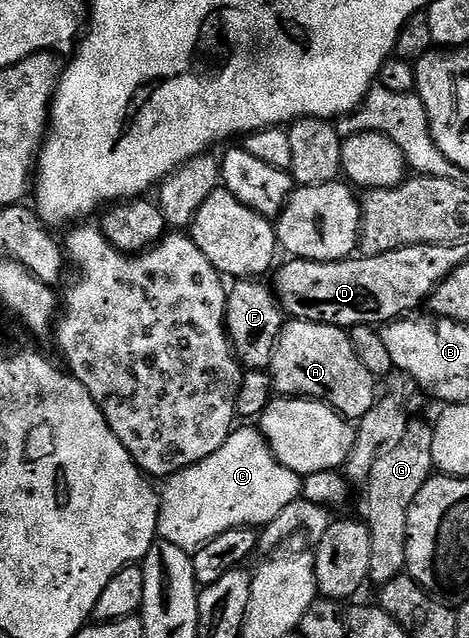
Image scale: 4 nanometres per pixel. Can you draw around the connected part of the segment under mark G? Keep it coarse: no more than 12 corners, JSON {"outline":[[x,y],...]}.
{"outline":[[409,421],[366,483],[370,572],[405,573],[414,496],[433,477],[432,426]]}

